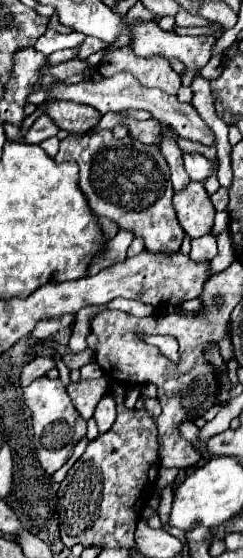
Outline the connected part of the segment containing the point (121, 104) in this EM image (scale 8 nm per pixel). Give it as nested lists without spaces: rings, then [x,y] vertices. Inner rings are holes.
[[[115,74],[109,78],[103,78],[99,82],[79,82],[73,86],[63,86],[57,82],[51,88],[53,98],[63,98],[63,100],[73,100],[81,104],[89,104],[97,108],[101,114],[107,112],[125,112],[125,110],[147,110],[153,114],[155,120],[165,122],[175,130],[177,136],[187,138],[193,142],[199,142],[205,146],[215,146],[215,134],[213,130],[203,122],[203,118],[197,114],[193,104],[183,104],[177,100],[177,96],[169,96],[157,88],[143,88],[131,74]]]

